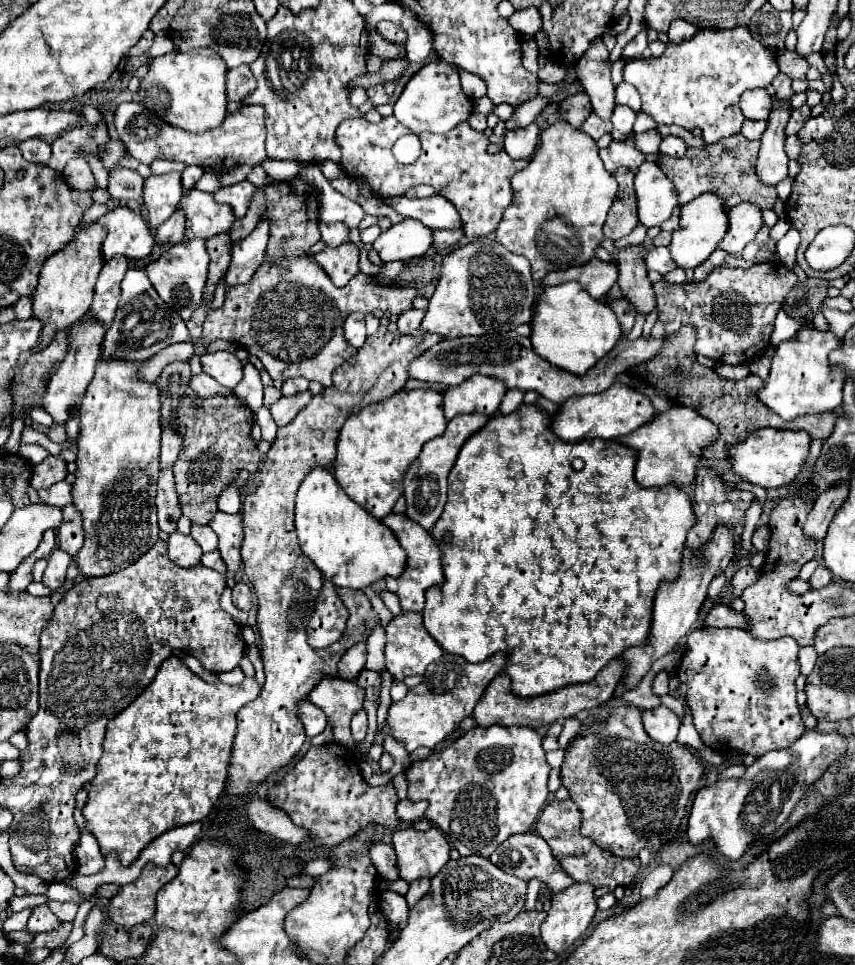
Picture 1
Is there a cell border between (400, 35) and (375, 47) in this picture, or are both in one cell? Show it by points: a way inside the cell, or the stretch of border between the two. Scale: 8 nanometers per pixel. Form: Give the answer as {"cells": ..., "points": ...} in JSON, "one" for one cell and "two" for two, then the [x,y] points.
{"cells":"two","points":[[377,31],[378,34],[380,34],[382,38],[387,39],[388,42],[396,43],[397,45],[401,45],[403,47]]}

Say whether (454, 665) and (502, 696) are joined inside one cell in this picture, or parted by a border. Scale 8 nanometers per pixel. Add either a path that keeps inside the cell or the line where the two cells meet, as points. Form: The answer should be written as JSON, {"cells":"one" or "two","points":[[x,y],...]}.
{"cells":"two","points":[[473,716],[476,704],[480,701],[484,690],[487,690],[490,682],[498,674],[506,671]]}

